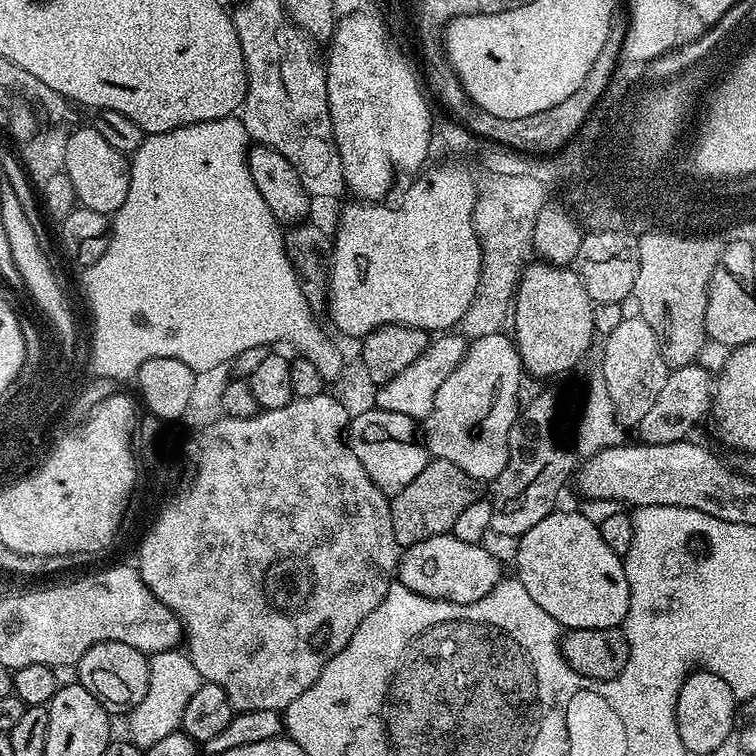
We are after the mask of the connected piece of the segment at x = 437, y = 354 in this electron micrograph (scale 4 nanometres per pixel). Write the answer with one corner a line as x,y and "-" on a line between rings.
440,334
429,343
428,349
413,364
406,366
402,374
390,378
390,382
379,385
376,390
375,407
382,410
394,410
394,414
406,414
411,420
422,422
434,410
434,398
442,387
442,382
454,374
462,362
469,341
460,334

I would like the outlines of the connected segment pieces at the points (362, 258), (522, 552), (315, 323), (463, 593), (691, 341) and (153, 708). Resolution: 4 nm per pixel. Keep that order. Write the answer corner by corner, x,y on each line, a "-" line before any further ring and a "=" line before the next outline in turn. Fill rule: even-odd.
445,159
443,162
445,164
440,164
437,168
431,168
431,166
425,167
423,171
415,177
416,180
404,193
401,194
397,200
389,199
387,202
352,202
356,204
345,203
343,205
341,214
340,214
340,224
337,226
334,233
334,243
332,245
332,256
331,256
331,268
329,270
329,284
328,284
328,303
326,309
326,316
329,316
332,319
332,324
341,332
344,336
357,336
357,338
363,338
369,336
375,328
381,328
387,324
405,324
406,326
414,326
415,328
421,328
424,332
429,334
440,334
445,330
452,330
459,325
460,320
470,309
471,303
475,301
475,294
479,288
480,282
480,267
483,266
483,254
480,252
480,239
476,236
475,226
472,224
472,211
474,210
474,204
476,200
476,195
478,193
478,176
475,172
472,173
472,168
468,164
463,164
460,160
448,160
=
554,510
542,522
530,526
526,534
518,537
516,548
515,579
526,586
526,594
556,619
561,629
576,628
620,628
628,619
630,586
622,557
614,554
606,542
602,542
600,526
586,518
583,511
560,512
=
235,115
218,118
210,122
198,122
190,126
175,128
169,132
153,132
145,135
142,146
130,156
130,190
126,190
126,202
111,217
110,235
106,254
98,258
89,268
83,269
84,292
92,307
92,324
96,329
90,339
90,368
95,375
104,376
111,382
124,380
136,373
138,366
150,358
178,358
186,362
194,373
213,369
223,363
232,364
242,350
268,348
272,344
289,344
302,352
322,352
324,344
316,344
316,332
322,327
321,321
312,312
303,297
301,287
296,281
290,258
284,249
282,226
270,214
270,206
258,194
252,175
248,169
248,149
250,137
243,119
=
451,534
426,538
414,546
403,549
402,555
398,560
399,583
431,600
445,600
455,604
478,602
478,598
486,598
486,594
490,594
490,590
494,590
494,586
498,586
502,579
500,564
496,561
495,554
484,547
483,543
471,544
470,542
462,542
462,538
=
653,230
645,232
638,240
640,246
640,265
638,266
638,278
634,278
634,290
632,296
636,300
635,311
641,320
654,330
658,338
660,353
669,369
681,368
687,364
697,363
700,351
706,345
706,298
708,289
705,281
708,272
711,271
713,260
716,260
716,244
702,240
682,240
673,230
=
176,650
151,653
148,669
150,670
150,686
146,690
146,698
142,698
142,702
138,702
138,706
126,716
129,732
127,735
132,743
141,750
154,746
154,742
166,738
166,734
174,730
173,725
168,723
171,720
173,723
174,718
179,718
184,712
190,689
197,679
192,663
186,658
182,659
181,653
-
179,660
181,664
176,665

